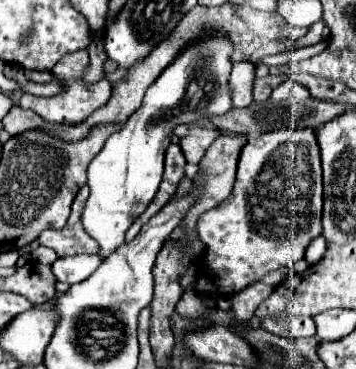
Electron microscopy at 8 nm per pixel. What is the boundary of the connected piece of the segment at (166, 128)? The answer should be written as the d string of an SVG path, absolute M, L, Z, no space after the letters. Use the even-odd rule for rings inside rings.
M210 37L202 43L186 47L170 67L162 71L154 85L144 95L140 109L124 123L124 127L112 133L102 151L88 165L88 187L90 197L82 211L82 225L86 233L98 241L100 257L106 259L116 247L124 243L128 227L146 211L154 199L158 185L162 181L164 153L170 145L170 135L180 123L194 123L208 115L222 115L232 109L232 99L228 91L228 75L232 43L226 37ZM200 79L204 83L214 83L212 91L202 91Z

